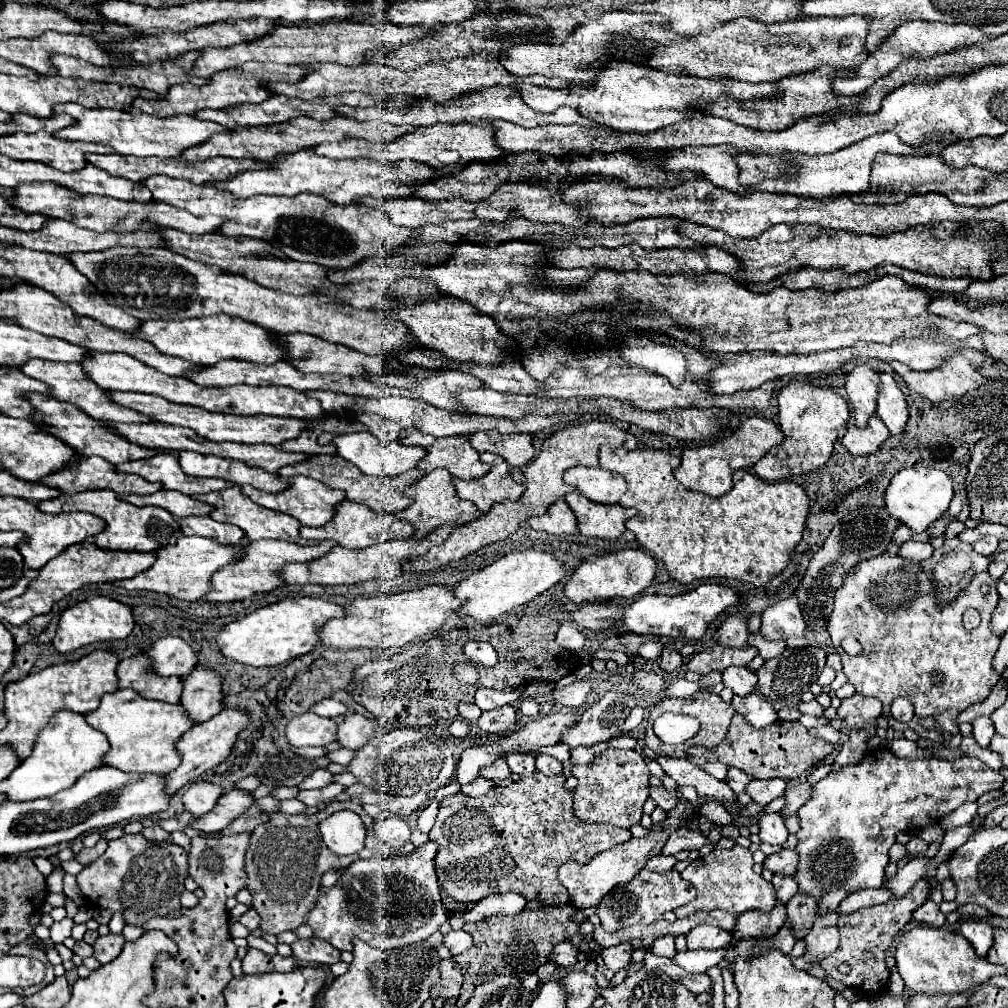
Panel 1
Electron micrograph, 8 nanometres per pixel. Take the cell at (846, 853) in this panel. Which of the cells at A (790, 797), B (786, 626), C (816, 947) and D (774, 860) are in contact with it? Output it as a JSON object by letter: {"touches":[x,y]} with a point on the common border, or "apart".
{"A":{"touches":[805,801]},"B":"apart","C":{"touches":[827,913]},"D":{"touches":[798,861]}}

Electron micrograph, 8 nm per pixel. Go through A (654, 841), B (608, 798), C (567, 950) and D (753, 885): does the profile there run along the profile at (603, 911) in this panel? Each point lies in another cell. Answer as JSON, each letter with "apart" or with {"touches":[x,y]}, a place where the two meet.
{"A":{"touches":[618,884]},"B":"apart","C":"apart","D":{"touches":[692,885]}}

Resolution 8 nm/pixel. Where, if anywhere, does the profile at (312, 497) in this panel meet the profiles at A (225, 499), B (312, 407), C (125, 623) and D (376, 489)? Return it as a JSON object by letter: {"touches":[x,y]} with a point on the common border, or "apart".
{"A":{"touches":[269,507]},"B":"apart","C":"apart","D":{"touches":[320,481]}}

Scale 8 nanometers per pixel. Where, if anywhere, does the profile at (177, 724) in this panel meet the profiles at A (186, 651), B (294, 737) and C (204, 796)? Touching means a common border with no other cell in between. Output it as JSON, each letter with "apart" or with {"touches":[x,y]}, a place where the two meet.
{"A":"apart","B":"apart","C":"apart"}

